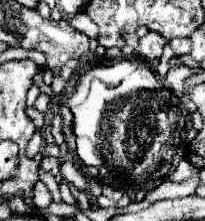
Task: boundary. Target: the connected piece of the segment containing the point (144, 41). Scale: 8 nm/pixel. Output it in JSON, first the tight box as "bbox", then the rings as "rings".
{"bbox":[135,30,167,60],"rings":[[[151,30],[147,36],[139,38],[139,46],[135,48],[135,52],[141,54],[143,58],[147,58],[147,60],[153,60],[153,58],[161,56],[165,44],[167,44],[167,40],[161,38],[161,34],[157,34],[157,32]]]}

